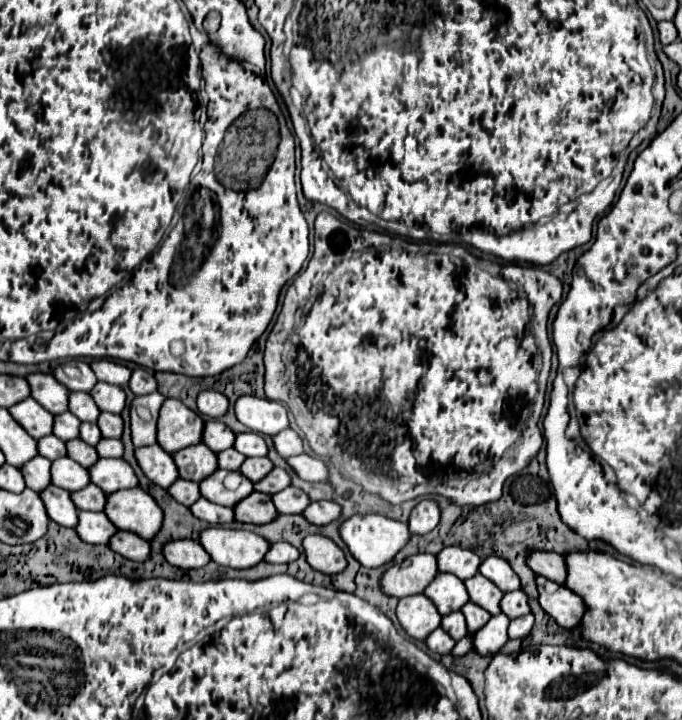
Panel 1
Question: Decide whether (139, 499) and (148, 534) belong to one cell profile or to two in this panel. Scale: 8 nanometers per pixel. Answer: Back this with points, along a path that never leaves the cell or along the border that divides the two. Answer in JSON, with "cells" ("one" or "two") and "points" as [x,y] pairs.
{"cells":"one","points":[[146,516]]}

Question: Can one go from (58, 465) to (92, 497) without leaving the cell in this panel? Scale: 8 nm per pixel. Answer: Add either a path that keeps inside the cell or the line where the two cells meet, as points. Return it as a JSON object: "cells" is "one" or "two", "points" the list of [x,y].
{"cells":"two","points":[[71,493],[81,491],[83,490],[83,488],[85,488],[85,486],[88,486],[92,483]]}

